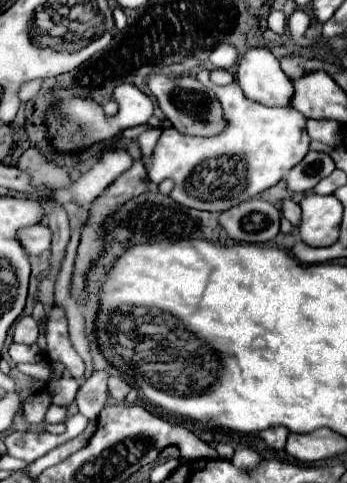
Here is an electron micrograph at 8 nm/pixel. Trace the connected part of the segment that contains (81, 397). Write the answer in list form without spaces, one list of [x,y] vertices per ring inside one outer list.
[[[98,371],[80,387],[80,391],[76,395],[76,401],[78,401],[80,413],[84,417],[96,419],[98,413],[102,411],[102,407],[106,405],[106,397],[108,397],[106,381],[108,381],[108,373]]]

